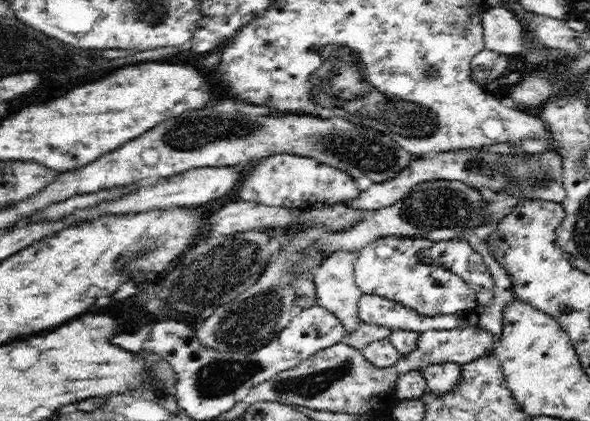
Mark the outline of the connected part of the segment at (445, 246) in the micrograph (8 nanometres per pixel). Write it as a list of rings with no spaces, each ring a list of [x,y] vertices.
[[[466,239],[448,241],[437,241],[424,251],[426,260],[441,261],[450,271],[458,274],[468,285],[477,291],[477,302],[479,305],[486,305],[492,297],[492,278],[486,270],[486,264],[482,261],[480,254],[475,252]]]

